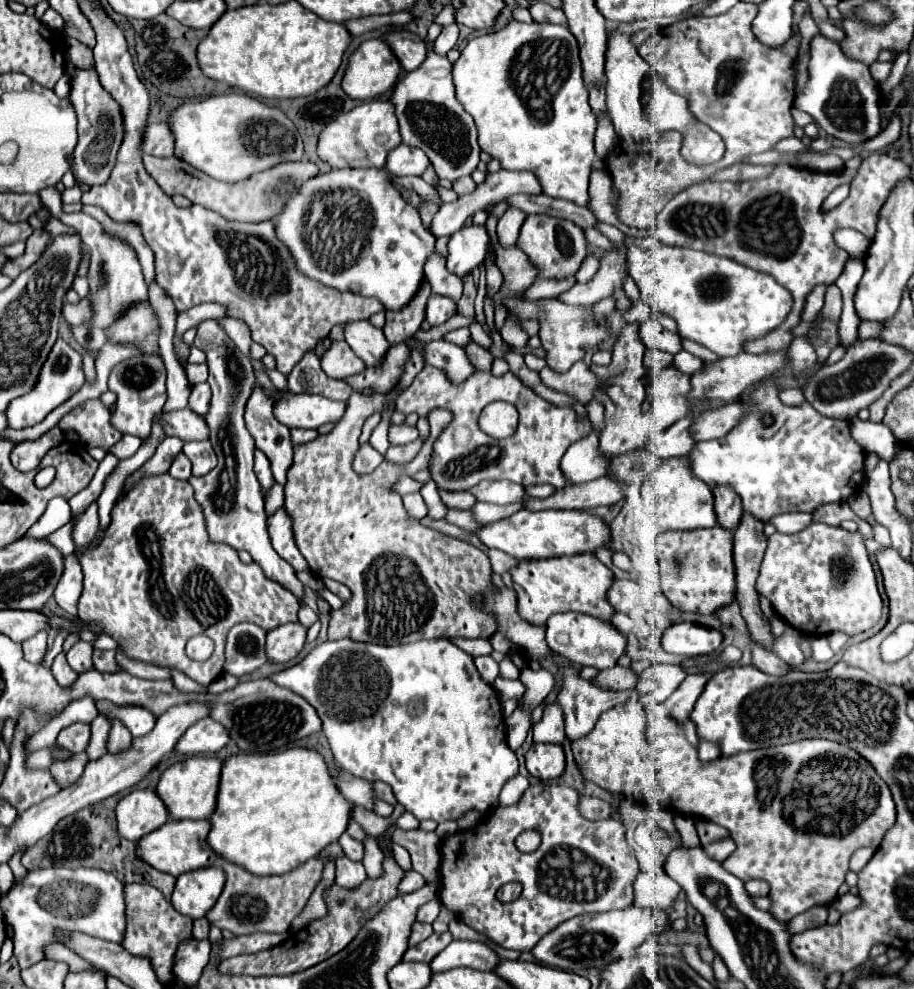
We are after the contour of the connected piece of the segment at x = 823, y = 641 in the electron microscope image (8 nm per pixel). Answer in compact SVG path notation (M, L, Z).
M825 636L811 638L811 648L813 648L813 660L817 660L817 662L827 662L833 658L833 650Z

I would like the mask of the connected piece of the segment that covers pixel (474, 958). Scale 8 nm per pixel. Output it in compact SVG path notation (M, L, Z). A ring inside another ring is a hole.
M453 940L443 952L439 952L431 968L433 972L453 970L459 966L475 968L475 970L493 970L501 958L483 942L471 942L471 940Z

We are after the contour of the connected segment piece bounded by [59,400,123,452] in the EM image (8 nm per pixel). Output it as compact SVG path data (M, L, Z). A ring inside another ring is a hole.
M87 400L85 404L65 414L59 422L59 428L73 428L75 432L79 432L85 446L99 446L109 452L109 448L123 436L109 424L109 416L109 408L105 408L101 400Z

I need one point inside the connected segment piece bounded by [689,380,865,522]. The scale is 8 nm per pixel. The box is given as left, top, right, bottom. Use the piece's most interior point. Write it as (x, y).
(803, 460)

